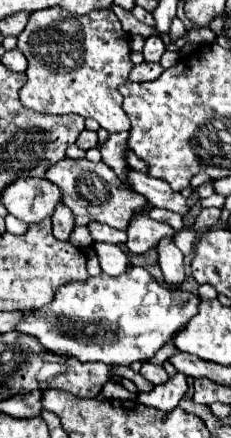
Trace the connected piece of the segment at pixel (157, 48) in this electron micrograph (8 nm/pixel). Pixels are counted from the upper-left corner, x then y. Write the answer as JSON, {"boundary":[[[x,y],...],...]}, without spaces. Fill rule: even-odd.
{"boundary":[[[150,36],[150,38],[146,38],[146,42],[144,42],[142,54],[144,54],[144,60],[146,60],[146,62],[160,62],[160,56],[164,54],[164,50],[166,50],[164,42],[162,42],[158,36]]]}

